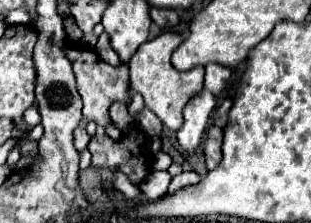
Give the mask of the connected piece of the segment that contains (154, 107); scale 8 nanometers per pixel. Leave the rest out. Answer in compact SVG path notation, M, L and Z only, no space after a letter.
M162 31L156 39L146 41L138 47L138 51L130 59L130 89L138 91L144 97L144 103L150 111L158 115L158 119L172 131L178 131L182 125L182 107L188 103L196 91L204 89L204 67L197 66L190 71L176 71L170 63L174 49L182 43L182 37L172 31Z

